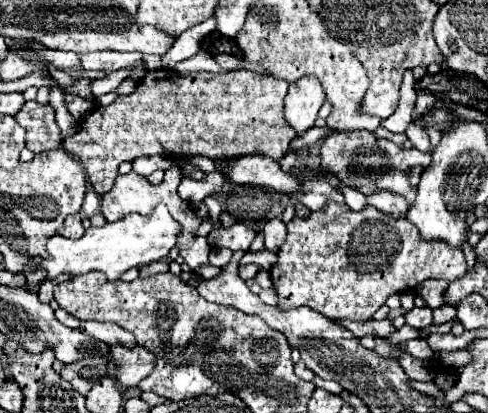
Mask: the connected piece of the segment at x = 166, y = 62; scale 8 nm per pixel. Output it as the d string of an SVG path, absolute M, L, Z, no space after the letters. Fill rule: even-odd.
M211 16L209 20L205 20L205 22L189 28L181 36L177 36L175 38L175 44L163 56L163 68L173 68L175 62L185 60L185 58L191 58L193 54L197 54L197 40L201 40L203 36L207 36L213 30L215 30L215 18Z

